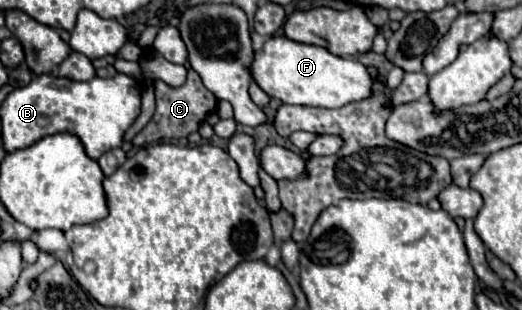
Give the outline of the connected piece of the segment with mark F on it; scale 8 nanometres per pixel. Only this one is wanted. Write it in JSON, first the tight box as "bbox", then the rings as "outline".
{"bbox":[251,37,373,109],"outline":[[[269,37],[265,41],[263,51],[253,59],[251,75],[269,97],[277,97],[289,105],[335,109],[373,95],[373,77],[363,63],[349,57],[337,57],[325,47],[297,43],[287,37]]]}

